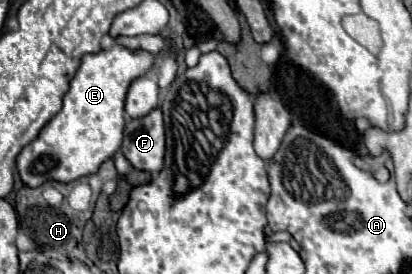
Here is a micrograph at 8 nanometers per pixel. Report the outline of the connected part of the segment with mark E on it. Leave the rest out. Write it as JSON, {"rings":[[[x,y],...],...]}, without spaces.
{"rings":[[[113,45],[109,51],[83,57],[79,71],[71,79],[69,93],[63,97],[61,111],[27,147],[23,147],[17,157],[17,171],[23,183],[29,187],[39,187],[51,179],[69,183],[97,173],[99,165],[111,159],[121,147],[125,127],[125,97],[129,85],[153,69],[153,53],[143,49],[127,49],[121,45]]]}

